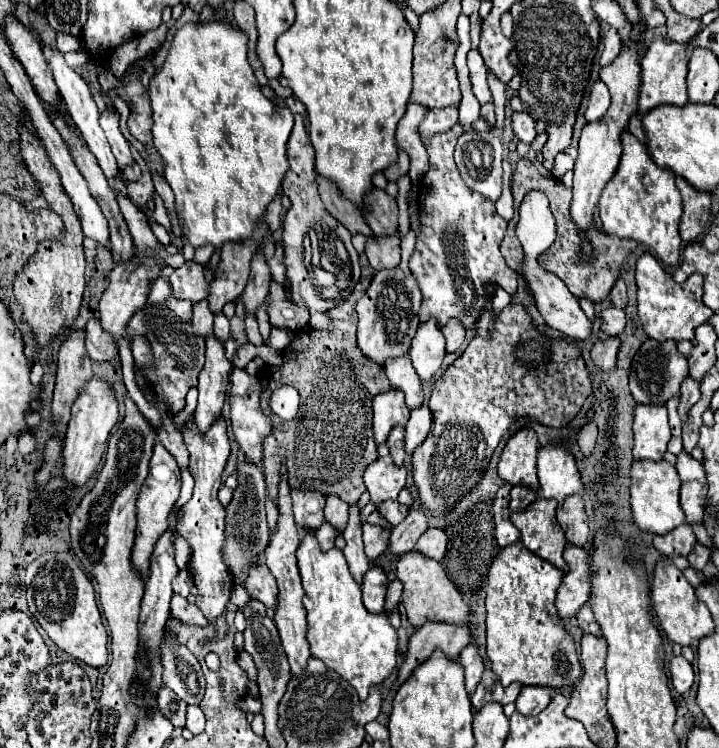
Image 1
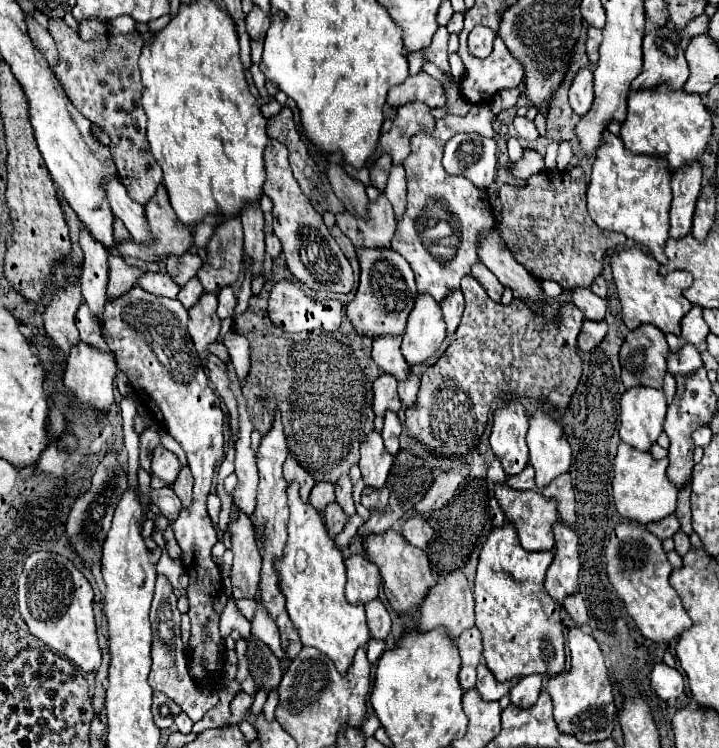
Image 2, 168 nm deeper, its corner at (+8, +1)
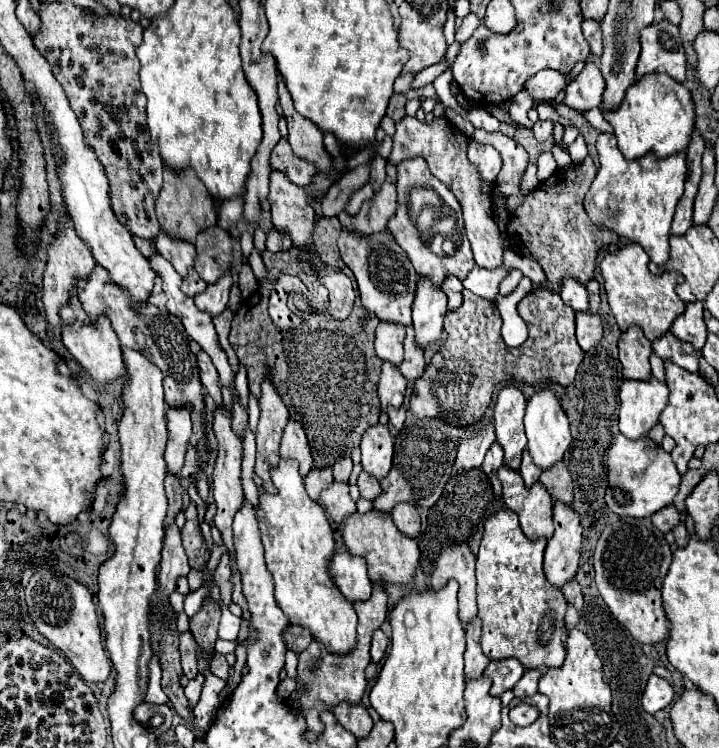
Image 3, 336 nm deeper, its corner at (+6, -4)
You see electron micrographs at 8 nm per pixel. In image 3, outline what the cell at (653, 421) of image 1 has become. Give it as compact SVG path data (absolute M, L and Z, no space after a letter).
M655 378L641 382L641 380L625 380L621 386L621 404L619 404L619 430L621 434L625 434L631 440L639 440L645 438L649 434L649 430L659 422L661 412L667 406L667 396L669 390L665 384L657 382Z

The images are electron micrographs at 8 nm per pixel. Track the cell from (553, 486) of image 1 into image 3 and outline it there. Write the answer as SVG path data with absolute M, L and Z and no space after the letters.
M541 390L535 392L531 396L531 400L527 402L527 414L525 414L525 432L529 438L529 454L533 458L533 462L541 468L547 470L551 468L555 462L563 460L565 452L571 446L571 430L569 430L569 420L559 404L559 400L555 398L555 394L551 390Z

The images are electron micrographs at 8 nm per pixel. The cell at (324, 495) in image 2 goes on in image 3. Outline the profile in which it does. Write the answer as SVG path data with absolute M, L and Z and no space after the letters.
M313 468L311 474L307 474L307 478L305 478L305 490L311 500L319 500L319 492L329 488L331 484L333 484L333 470L331 468L323 468L323 470Z

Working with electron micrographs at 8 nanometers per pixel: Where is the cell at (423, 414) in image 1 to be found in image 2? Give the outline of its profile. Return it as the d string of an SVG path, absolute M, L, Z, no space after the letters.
M409 371L407 379L399 381L399 397L401 397L401 403L405 409L415 403L417 391L419 391L419 377L413 371Z

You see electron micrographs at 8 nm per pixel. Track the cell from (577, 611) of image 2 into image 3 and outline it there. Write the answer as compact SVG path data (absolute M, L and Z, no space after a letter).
M577 580L567 582L567 584L561 588L561 592L563 592L563 596L565 596L565 600L567 600L569 604L573 604L577 610L581 608L581 604L583 604L583 596L581 596L581 588L579 588Z

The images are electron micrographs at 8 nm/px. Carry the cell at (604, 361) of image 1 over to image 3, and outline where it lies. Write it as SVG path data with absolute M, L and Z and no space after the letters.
M577 312L577 342L587 352L603 338L603 324L597 314Z

